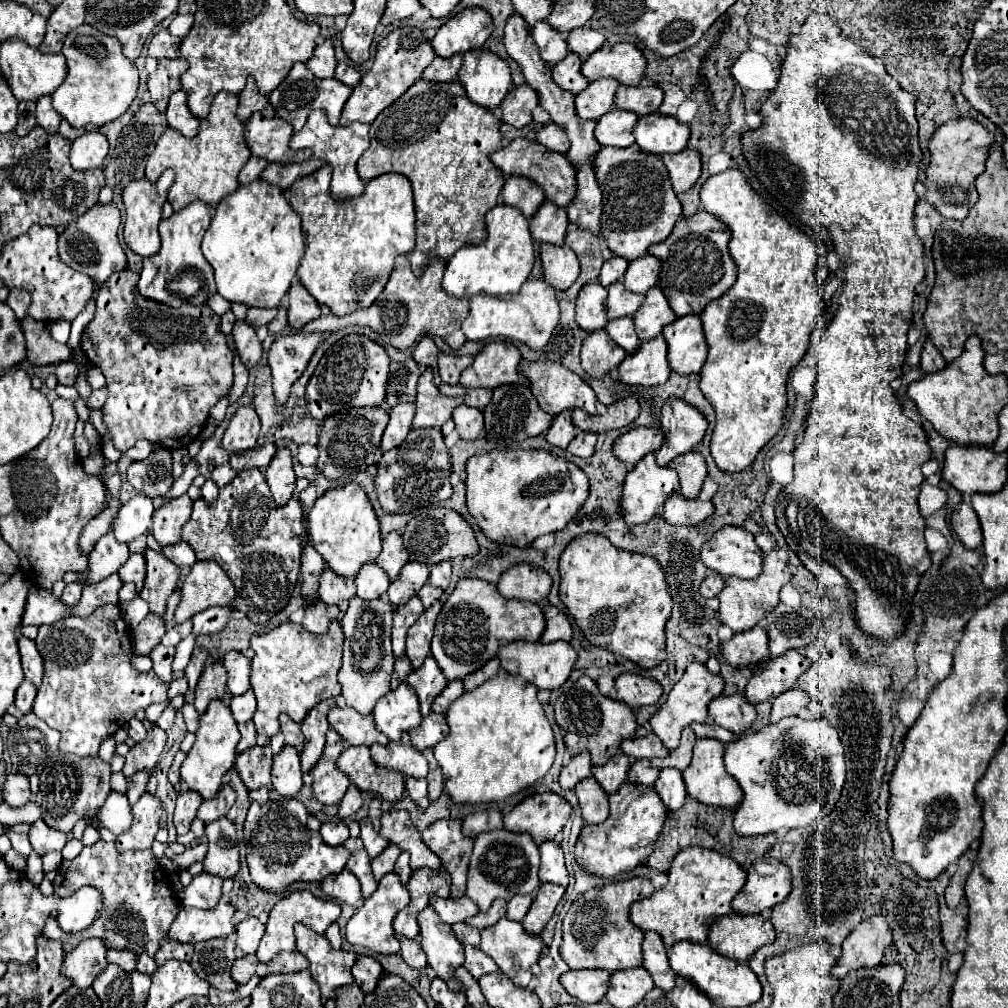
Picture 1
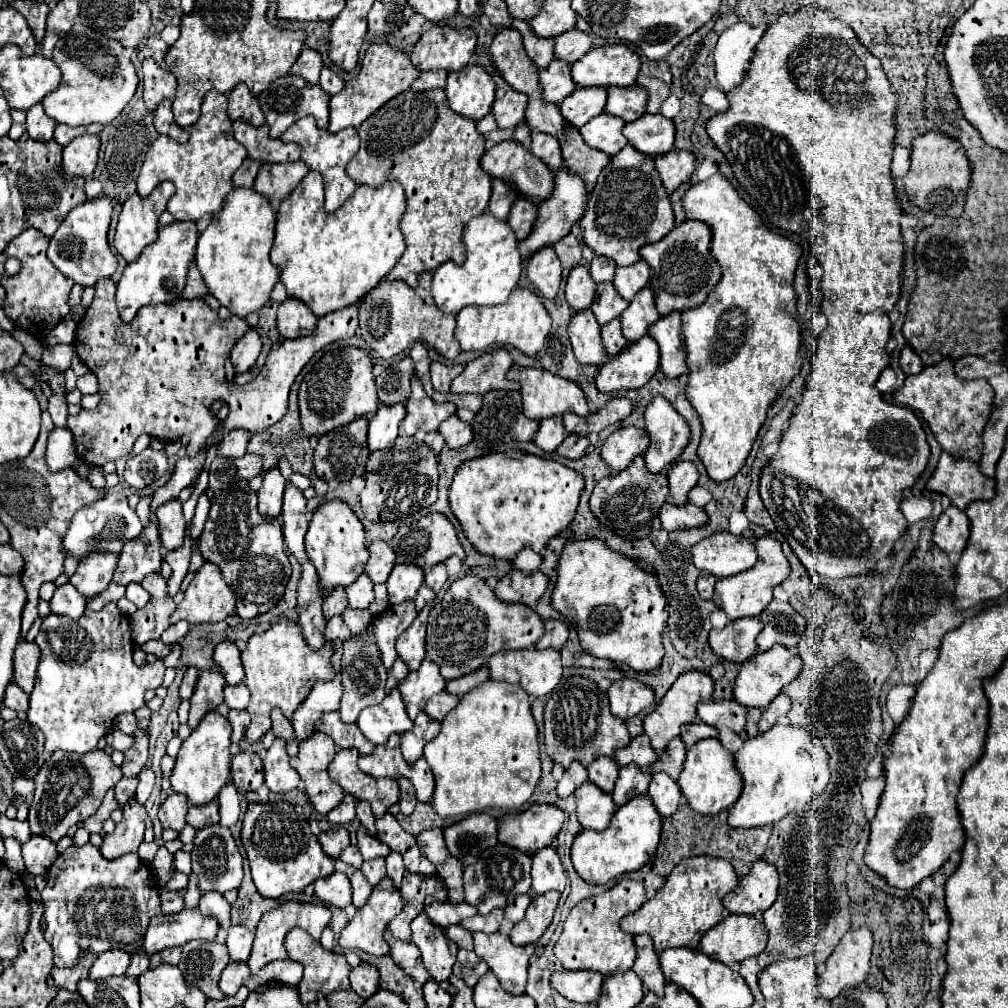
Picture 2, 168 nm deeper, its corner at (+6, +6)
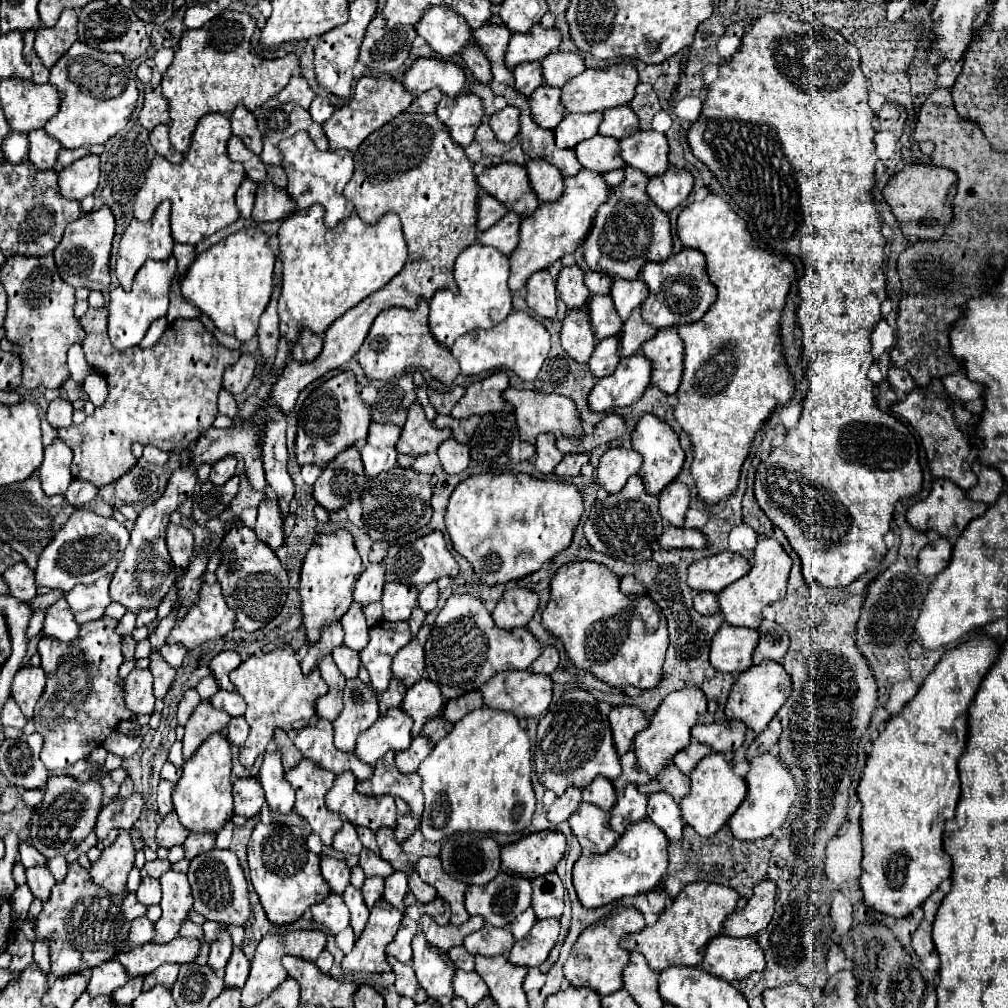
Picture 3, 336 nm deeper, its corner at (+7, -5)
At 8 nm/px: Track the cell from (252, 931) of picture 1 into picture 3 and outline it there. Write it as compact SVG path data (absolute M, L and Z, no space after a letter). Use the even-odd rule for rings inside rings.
M233 947L231 959L225 967L225 985L241 989L245 985L247 975L249 975L249 963L251 961L245 957L245 953L239 947Z

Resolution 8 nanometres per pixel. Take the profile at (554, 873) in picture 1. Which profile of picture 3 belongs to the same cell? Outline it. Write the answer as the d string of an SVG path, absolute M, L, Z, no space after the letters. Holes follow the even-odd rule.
M555 871L541 875L539 879L531 881L533 885L533 911L537 919L545 917L561 917L563 913L563 883Z

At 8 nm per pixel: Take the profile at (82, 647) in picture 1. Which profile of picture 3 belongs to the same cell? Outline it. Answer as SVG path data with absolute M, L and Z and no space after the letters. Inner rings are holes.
M101 617L81 625L79 637L71 643L63 643L55 637L43 637L39 641L41 667L47 673L47 683L43 695L35 705L35 731L43 735L41 761L51 773L65 773L73 763L87 759L95 747L101 747L103 741L115 731L119 721L131 721L135 713L125 705L125 687L119 683L119 665L123 663L121 655L121 637L115 633L117 619Z

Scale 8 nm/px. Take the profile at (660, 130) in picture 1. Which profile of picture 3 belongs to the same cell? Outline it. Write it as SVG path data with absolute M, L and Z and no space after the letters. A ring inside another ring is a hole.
M637 131L635 135L621 139L621 157L625 165L635 167L649 177L663 175L669 167L669 143L663 133L657 131Z

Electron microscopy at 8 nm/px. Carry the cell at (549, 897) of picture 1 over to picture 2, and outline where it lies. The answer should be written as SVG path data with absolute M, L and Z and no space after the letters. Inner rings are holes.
M546 892L542 896L536 896L532 900L524 920L514 924L514 928L510 932L510 940L516 946L536 944L540 940L540 936L546 932L546 928L550 926L558 900L560 900L558 892Z

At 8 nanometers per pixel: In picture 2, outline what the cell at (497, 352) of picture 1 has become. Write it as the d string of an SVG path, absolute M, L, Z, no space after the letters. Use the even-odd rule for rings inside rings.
M494 350L466 364L464 372L454 378L452 394L486 394L490 390L518 390L518 382L506 380L512 358L506 350Z

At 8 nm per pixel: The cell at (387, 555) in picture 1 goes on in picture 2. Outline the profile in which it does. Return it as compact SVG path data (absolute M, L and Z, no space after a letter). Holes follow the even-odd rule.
M376 540L368 546L368 552L370 552L370 558L366 562L366 568L364 568L364 574L374 582L374 584L380 584L380 582L386 582L392 568L394 568L394 552L392 552L392 546L388 546L386 542L382 540Z

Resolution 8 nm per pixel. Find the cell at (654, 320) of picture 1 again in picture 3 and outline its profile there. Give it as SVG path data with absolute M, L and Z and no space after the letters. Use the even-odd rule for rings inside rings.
M637 307L631 317L625 321L623 325L623 331L621 331L621 345L619 345L619 355L621 357L629 357L629 355L635 355L639 353L641 345L655 337L657 329L651 327L649 323L645 323L645 319L641 317L641 309Z

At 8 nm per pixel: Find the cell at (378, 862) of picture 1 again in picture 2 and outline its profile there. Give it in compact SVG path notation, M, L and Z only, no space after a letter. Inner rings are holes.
M376 858L376 860L368 860L362 864L362 874L366 876L366 880L376 886L384 876L386 876L386 862L384 858Z

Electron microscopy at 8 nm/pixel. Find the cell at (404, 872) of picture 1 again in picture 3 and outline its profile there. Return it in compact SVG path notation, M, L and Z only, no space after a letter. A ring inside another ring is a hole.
M395 871L393 875L389 875L385 879L385 893L383 893L383 899L389 901L395 909L403 911L405 905L403 905L403 897L407 893L407 875L403 871Z

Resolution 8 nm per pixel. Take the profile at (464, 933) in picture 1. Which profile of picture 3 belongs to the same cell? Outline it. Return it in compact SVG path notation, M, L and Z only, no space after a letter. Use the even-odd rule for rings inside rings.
M463 945L453 947L447 955L449 955L449 959L455 963L457 969L463 969L463 971L471 971L471 969L475 969L475 957L473 957Z

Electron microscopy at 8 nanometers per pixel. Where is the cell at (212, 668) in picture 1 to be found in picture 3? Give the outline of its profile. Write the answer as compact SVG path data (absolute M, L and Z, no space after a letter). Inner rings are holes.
M201 701L193 715L189 717L187 725L185 725L185 737L183 737L183 759L189 759L191 753L195 753L195 749L211 735L211 733L221 733L227 723L229 723L229 715L225 711L215 709L209 701Z

